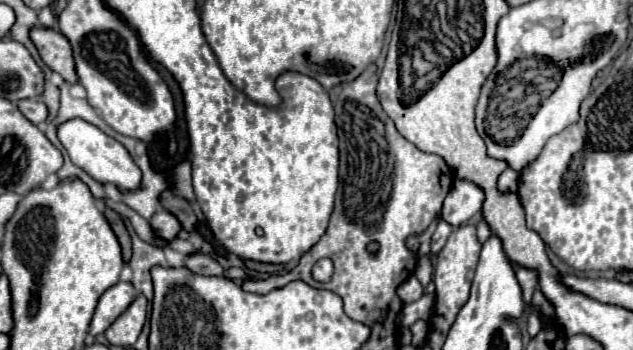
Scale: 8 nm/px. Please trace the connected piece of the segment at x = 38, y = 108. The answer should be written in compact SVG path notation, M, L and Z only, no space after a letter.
M22 99L18 101L20 111L26 119L30 119L34 125L40 125L48 119L48 107L40 99Z

